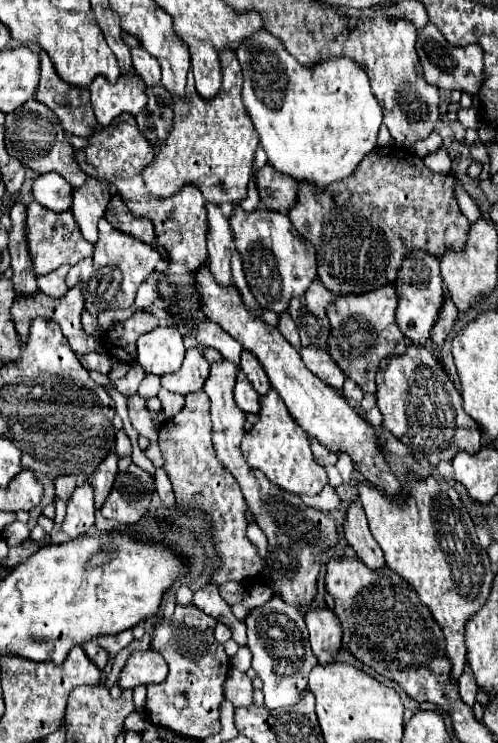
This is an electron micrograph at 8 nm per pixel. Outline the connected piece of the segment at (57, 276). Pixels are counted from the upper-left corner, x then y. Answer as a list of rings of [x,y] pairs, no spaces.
[[[61,265],[59,269],[47,273],[47,275],[39,275],[37,277],[37,285],[39,285],[39,291],[47,293],[49,297],[61,297],[67,293],[67,283],[65,283],[65,275],[67,275],[69,267],[67,265]]]

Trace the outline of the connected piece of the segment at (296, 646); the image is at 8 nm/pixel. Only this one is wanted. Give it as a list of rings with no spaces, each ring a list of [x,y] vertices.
[[[277,593],[261,607],[255,607],[251,615],[245,619],[247,625],[247,645],[253,653],[253,669],[263,681],[265,705],[269,709],[279,709],[287,705],[295,705],[299,701],[299,693],[307,687],[307,675],[319,663],[311,653],[307,641],[307,629],[299,607],[287,605]]]

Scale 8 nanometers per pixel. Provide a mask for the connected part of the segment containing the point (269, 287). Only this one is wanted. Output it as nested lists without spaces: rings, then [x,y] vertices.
[[[233,205],[229,225],[233,231],[235,247],[243,261],[247,285],[257,303],[261,307],[273,309],[275,313],[287,311],[291,297],[303,295],[311,281],[317,277],[313,245],[307,245],[305,239],[297,235],[289,217],[279,211],[245,211],[239,205]]]

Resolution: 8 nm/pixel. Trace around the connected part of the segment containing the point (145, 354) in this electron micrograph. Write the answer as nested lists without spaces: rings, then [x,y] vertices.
[[[161,325],[137,341],[137,363],[147,373],[175,373],[183,363],[183,357],[183,333],[177,327]]]

